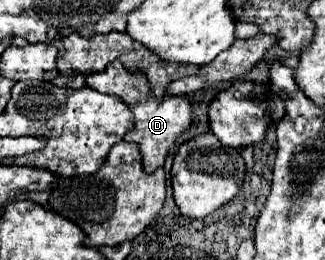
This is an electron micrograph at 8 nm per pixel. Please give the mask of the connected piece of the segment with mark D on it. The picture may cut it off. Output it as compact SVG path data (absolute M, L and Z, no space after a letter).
M120 61L108 63L108 67L100 73L88 75L88 87L108 93L108 95L118 95L128 103L134 111L134 129L128 131L124 137L126 141L134 141L140 145L140 153L144 159L144 171L152 173L158 167L164 165L170 147L176 143L180 135L184 135L190 129L192 123L192 99L186 95L168 95L162 99L156 99L152 95L152 87L148 87L148 79L144 79L144 71L126 71L126 67Z

